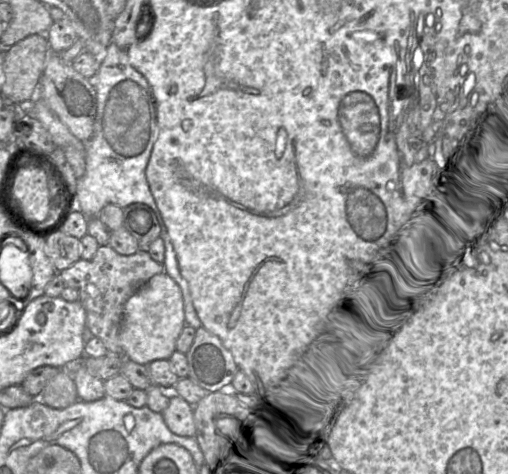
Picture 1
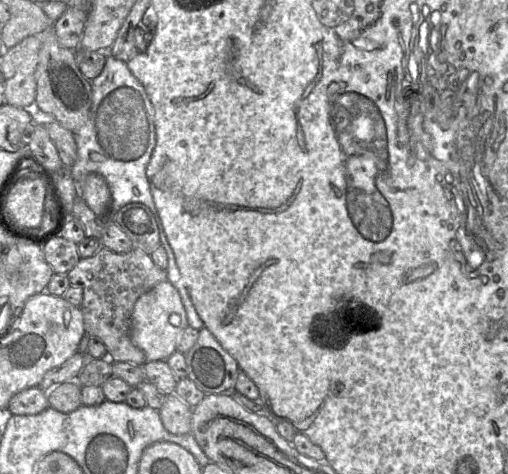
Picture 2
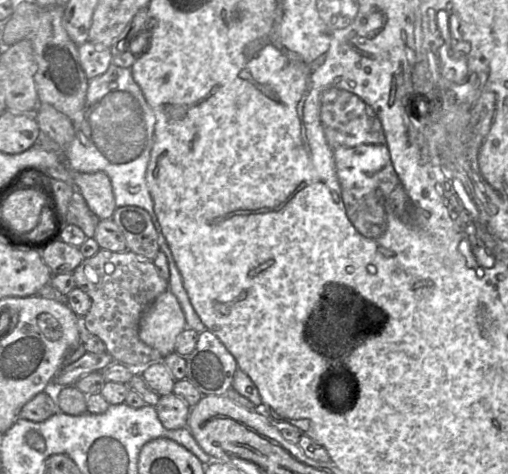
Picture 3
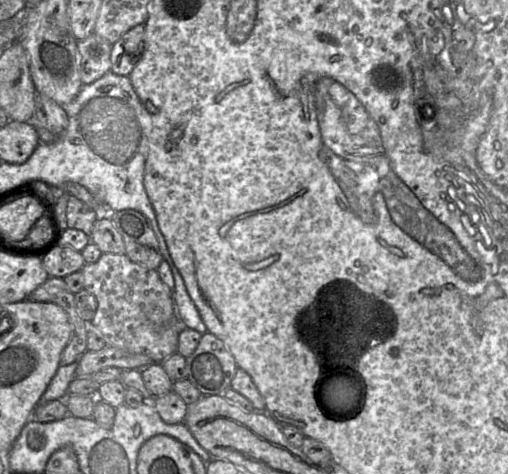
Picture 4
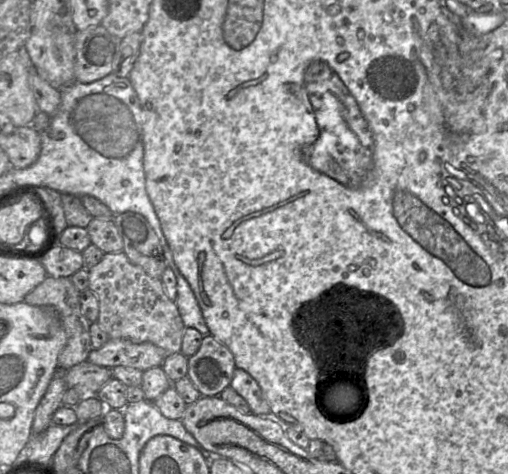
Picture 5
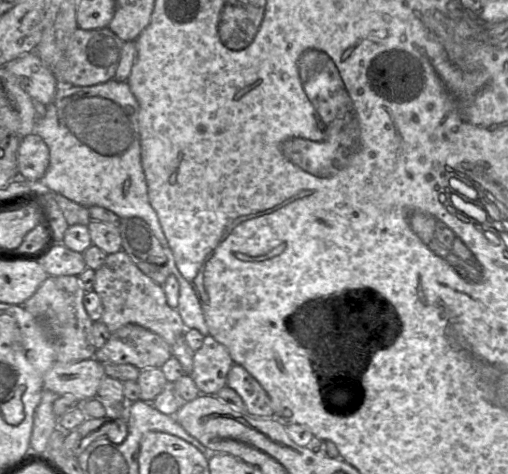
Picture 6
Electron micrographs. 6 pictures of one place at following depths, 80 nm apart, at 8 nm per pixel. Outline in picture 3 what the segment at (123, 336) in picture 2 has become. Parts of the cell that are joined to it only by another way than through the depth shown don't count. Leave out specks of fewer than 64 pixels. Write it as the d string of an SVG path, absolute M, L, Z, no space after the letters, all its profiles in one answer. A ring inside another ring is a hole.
M100 248L90 258L85 258L74 270L76 288L84 291L91 299L88 313L82 317L82 329L86 334L98 336L106 345L106 352L115 362L122 363L132 369L141 370L145 366L163 360L161 354L146 345L139 337L139 322L142 313L156 298L169 289L168 281L160 276L153 261L140 258L132 251L112 252Z

